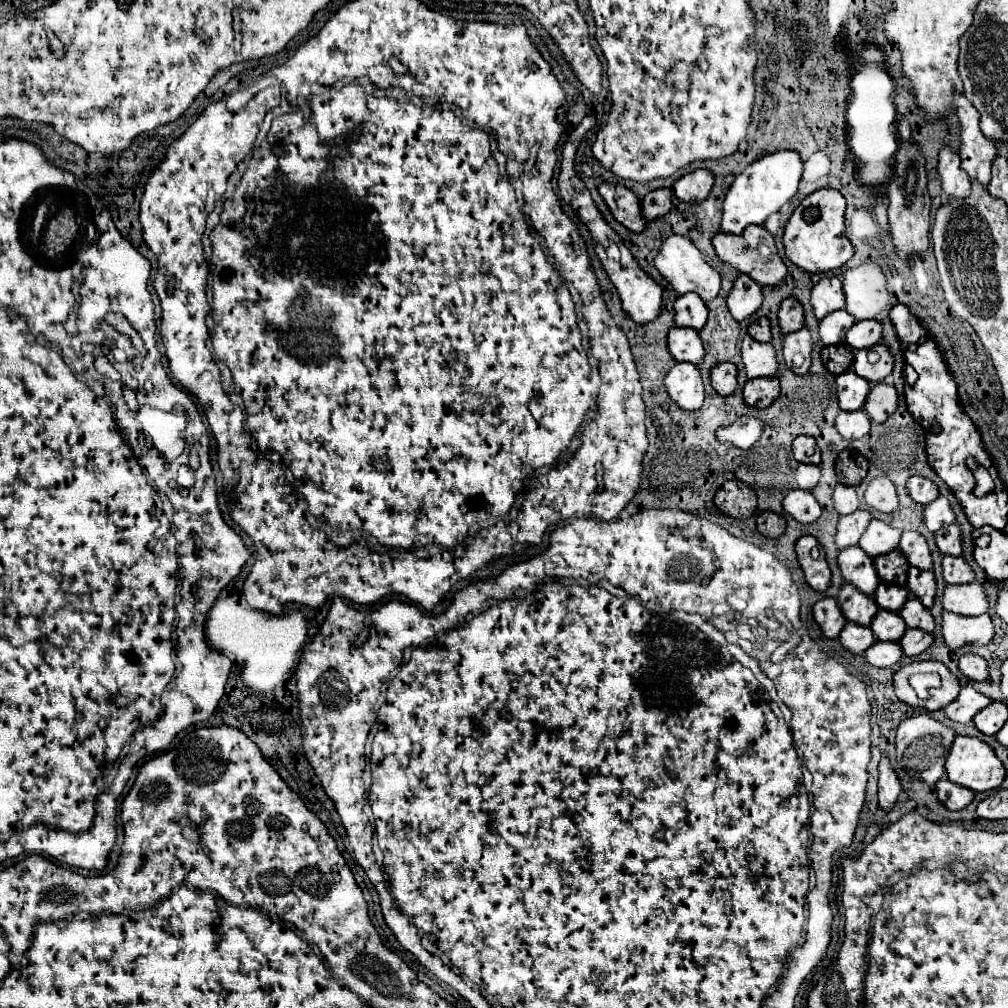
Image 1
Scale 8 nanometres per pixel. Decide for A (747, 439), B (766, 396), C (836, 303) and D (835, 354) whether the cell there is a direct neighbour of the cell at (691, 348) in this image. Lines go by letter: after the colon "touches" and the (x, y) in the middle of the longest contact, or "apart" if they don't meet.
A: apart
B: apart
C: apart
D: apart

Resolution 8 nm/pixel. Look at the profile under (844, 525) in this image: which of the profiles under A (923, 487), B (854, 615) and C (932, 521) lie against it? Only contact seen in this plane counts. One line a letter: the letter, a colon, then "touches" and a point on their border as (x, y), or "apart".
A: apart
B: apart
C: apart

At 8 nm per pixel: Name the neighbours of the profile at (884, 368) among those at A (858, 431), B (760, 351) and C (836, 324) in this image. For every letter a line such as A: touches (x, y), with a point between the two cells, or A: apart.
A: apart
B: apart
C: apart

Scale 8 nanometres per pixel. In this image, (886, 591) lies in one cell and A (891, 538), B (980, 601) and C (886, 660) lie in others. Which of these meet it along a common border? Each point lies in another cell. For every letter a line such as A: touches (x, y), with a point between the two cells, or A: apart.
A: apart
B: apart
C: apart

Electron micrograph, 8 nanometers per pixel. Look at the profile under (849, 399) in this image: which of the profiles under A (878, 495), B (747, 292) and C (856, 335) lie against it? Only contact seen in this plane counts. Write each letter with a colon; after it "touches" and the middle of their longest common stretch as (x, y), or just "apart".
A: apart
B: apart
C: apart

